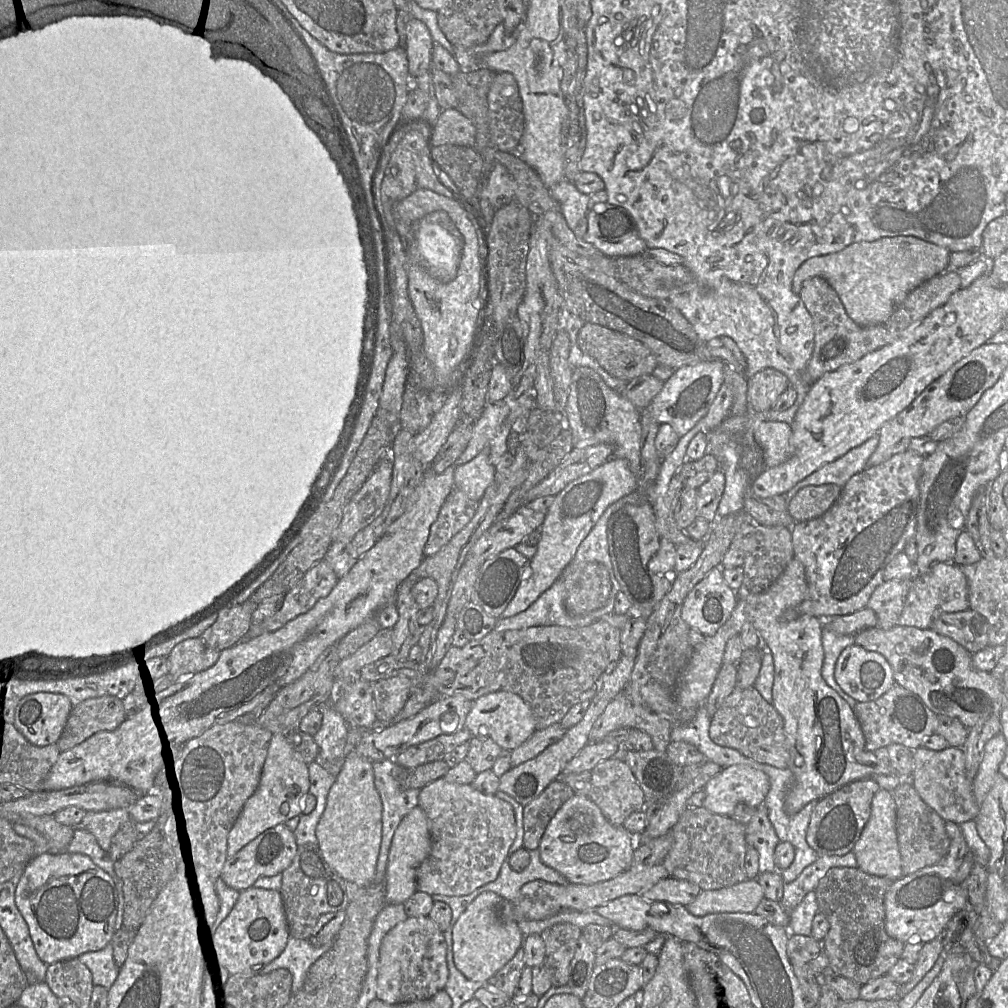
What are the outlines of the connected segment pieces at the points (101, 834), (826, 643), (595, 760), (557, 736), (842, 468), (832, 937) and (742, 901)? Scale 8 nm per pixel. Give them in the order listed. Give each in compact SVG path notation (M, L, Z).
M117 808L107 811L88 811L78 827L92 833L99 846L108 851L111 839L122 824L130 819L127 808Z
M826 624L822 627L822 647L824 650L821 675L824 681L834 689L853 709L857 701L847 695L835 680L834 671L841 652L849 645L855 644L854 635L840 635L830 630Z
M600 741L588 743L565 766L560 776L590 771L600 762L612 758L619 750L617 742Z
M560 723L552 724L541 730L535 730L526 742L511 751L511 767L516 767L535 758L548 746L559 741L565 732L566 730Z
M876 433L861 445L850 449L843 456L823 465L809 476L799 481L784 494L787 502L789 502L800 489L808 485L819 486L823 484L836 484L843 488L853 475L866 468L866 463L874 453L878 443L879 436Z
M833 867L820 880L815 893L819 911L829 920L829 930L821 941L823 951L829 959L829 968L860 986L886 975L889 969L901 958L903 942L890 937L885 931L884 897L894 881L865 873L858 867Z
M748 879L726 888L702 890L696 899L685 907L697 917L713 913L755 913L763 898L763 888L757 879Z

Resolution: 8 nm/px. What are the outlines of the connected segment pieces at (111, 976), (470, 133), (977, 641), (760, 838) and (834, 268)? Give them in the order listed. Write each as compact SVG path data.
M110 943L101 950L83 953L77 959L91 971L94 985L109 989L117 979L120 967L114 961Z
M455 108L442 110L433 127L431 145L460 145L475 148L475 127Z
M972 609L942 613L930 629L951 638L971 654L989 646L989 624L985 617Z
M764 806L758 808L746 824L746 841L759 853L759 873L775 871L774 851L780 840Z
M915 236L883 237L875 241L853 243L843 250L805 260L795 271L792 290L800 294L805 280L820 276L837 292L848 316L859 326L868 327L886 322L897 306L917 287L950 269L951 251Z

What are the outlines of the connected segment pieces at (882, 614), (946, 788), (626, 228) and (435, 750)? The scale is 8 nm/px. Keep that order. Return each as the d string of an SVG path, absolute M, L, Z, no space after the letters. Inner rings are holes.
M887 580L873 591L866 607L876 613L876 627L888 630L897 625L910 587L910 580Z
M948 746L942 751L919 747L913 751L914 770L910 782L921 799L942 819L958 825L976 820L980 806L975 800L973 781L966 773L963 748Z
M608 202L597 203L587 215L587 231L583 240L607 257L641 254L647 244L639 236L635 221L624 208Z
M464 728L451 735L441 735L432 740L412 746L394 758L395 764L406 768L415 768L430 762L441 761L456 747L469 742L471 732Z

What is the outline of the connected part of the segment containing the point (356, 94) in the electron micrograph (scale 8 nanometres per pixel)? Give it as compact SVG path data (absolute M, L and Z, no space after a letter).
M289 10L282 11L287 19L293 24L301 34L306 44L309 46L314 58L317 61L319 69L326 81L331 96L340 113L344 127L352 143L352 147L359 164L360 173L364 183L367 195L369 209L376 207L375 196L377 190L380 190L385 170L380 168L380 158L382 151L394 131L398 121L401 118L403 107L406 103L407 96L411 86L412 78L409 73L408 56L404 46L379 53L358 53L358 54L340 54L329 50L326 46L314 38L306 31Z

